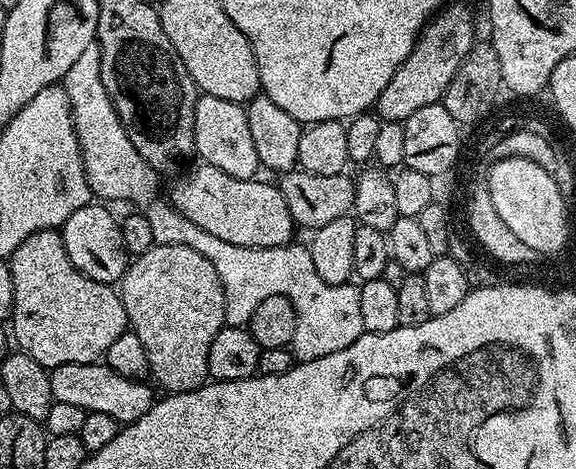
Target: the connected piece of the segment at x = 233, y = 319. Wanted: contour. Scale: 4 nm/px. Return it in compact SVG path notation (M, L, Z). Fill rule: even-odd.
M94 42L82 50L78 62L74 62L64 76L62 87L68 96L74 130L84 159L84 173L88 176L93 197L104 202L129 200L132 206L148 204L146 215L150 230L154 230L154 244L190 246L190 250L198 250L198 254L202 254L202 258L218 270L224 291L224 323L227 327L245 327L254 314L254 306L258 306L262 298L285 296L296 307L298 326L290 347L297 361L334 354L334 350L346 350L350 342L364 335L361 303L358 302L359 287L352 282L324 282L318 276L318 270L314 270L314 262L303 243L293 242L273 248L234 246L234 242L222 242L222 238L206 234L202 226L194 226L194 222L172 207L167 199L156 200L158 173L146 163L142 154L138 154L134 142L130 142L128 131L118 118L106 86L102 84L99 44Z

